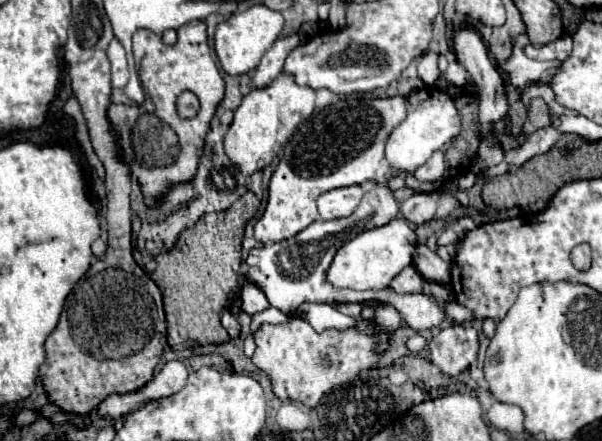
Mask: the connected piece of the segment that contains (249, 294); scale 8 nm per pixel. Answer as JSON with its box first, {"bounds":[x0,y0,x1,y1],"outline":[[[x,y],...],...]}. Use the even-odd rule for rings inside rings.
{"bounds":[241,284,269,316],"outline":[[[245,284],[245,286],[243,286],[241,300],[243,300],[241,310],[247,312],[249,316],[253,316],[255,312],[261,312],[261,310],[265,310],[265,308],[269,306],[265,294],[263,294],[257,286],[251,286],[251,284]]]}

